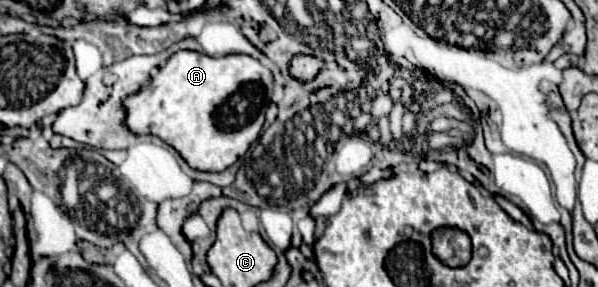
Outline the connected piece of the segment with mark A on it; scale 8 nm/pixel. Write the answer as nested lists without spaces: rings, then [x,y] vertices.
[[[177,51],[145,87],[125,97],[125,125],[135,135],[155,135],[163,139],[187,161],[191,169],[221,173],[243,157],[249,145],[259,137],[265,123],[265,105],[271,95],[271,81],[271,71],[249,55],[209,57],[197,51]]]

